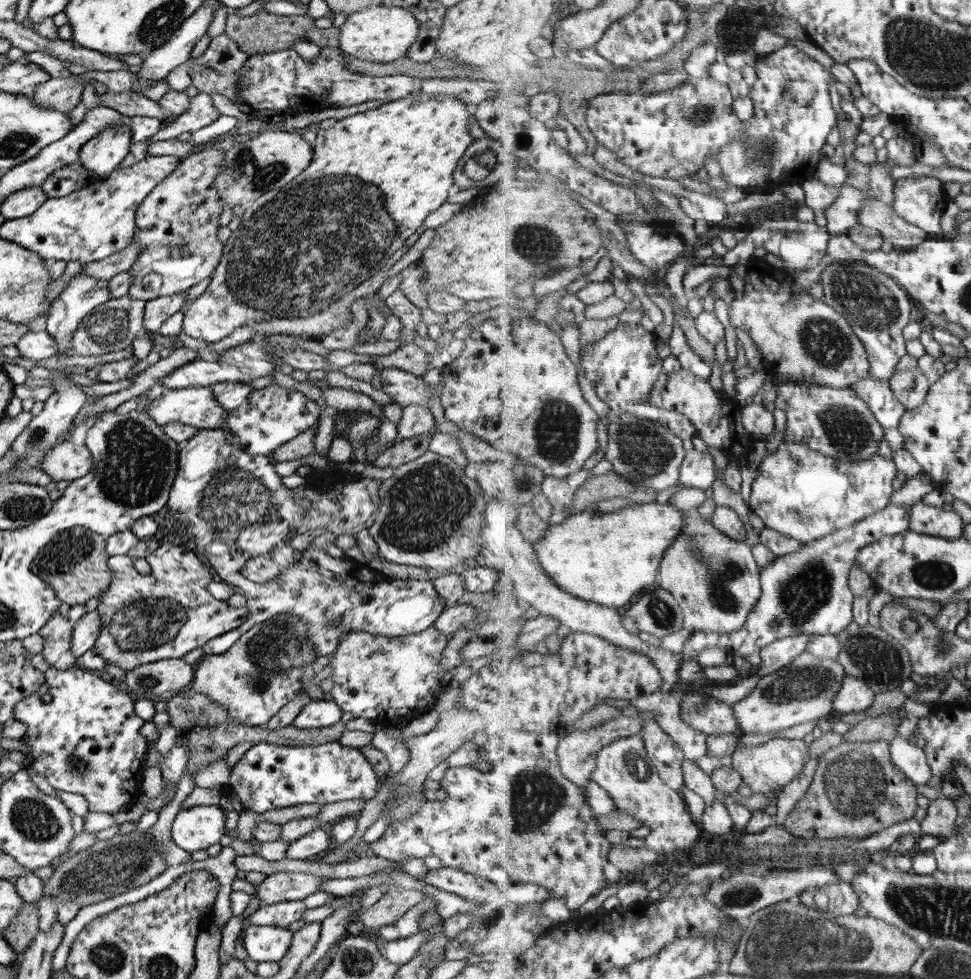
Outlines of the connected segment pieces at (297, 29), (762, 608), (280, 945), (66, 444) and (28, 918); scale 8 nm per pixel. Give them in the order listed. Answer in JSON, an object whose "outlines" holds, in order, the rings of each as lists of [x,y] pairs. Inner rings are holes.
{"outlines":[[[[257,9],[250,16],[239,17],[233,10],[228,10],[225,15],[224,35],[237,45],[237,49],[247,55],[263,54],[265,52],[277,52],[283,49],[293,49],[295,41],[307,39],[309,43],[315,44],[320,50],[323,47],[330,47],[338,50],[337,27],[316,28],[313,25],[314,19],[305,15],[276,15],[261,9]]],[[[889,503],[876,515],[845,527],[827,536],[804,543],[793,554],[775,557],[775,560],[761,568],[762,595],[760,602],[750,612],[743,628],[732,633],[696,632],[685,643],[682,655],[685,660],[696,660],[698,652],[706,648],[724,648],[731,657],[760,654],[766,646],[787,637],[805,633],[837,635],[853,622],[853,598],[855,596],[849,579],[860,550],[877,542],[884,536],[900,535],[911,527],[909,503]],[[778,620],[780,625],[773,626]]],[[[247,926],[242,946],[257,963],[278,962],[289,948],[292,932],[278,926]]],[[[68,440],[61,441],[44,454],[38,468],[53,482],[69,482],[90,471],[90,454],[84,445],[75,445]]],[[[24,903],[13,920],[2,930],[2,937],[14,952],[23,952],[37,933],[37,903]]]]}

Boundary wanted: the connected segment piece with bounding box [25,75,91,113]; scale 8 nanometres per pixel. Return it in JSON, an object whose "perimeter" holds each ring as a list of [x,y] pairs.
{"perimeter":[[[75,75],[51,77],[49,80],[35,85],[33,90],[25,95],[32,98],[32,102],[38,106],[67,113],[80,101],[83,90],[82,82],[91,84],[90,80],[82,80]]]}

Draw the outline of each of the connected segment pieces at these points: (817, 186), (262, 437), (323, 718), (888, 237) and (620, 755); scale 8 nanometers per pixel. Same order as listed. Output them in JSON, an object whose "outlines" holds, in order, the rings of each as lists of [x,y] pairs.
{"outlines":[[[[811,178],[800,183],[805,192],[806,206],[815,214],[815,221],[820,225],[827,225],[826,210],[840,199],[840,187],[834,187],[817,179]]],[[[271,383],[261,390],[253,390],[243,404],[228,411],[227,418],[220,428],[237,437],[238,447],[243,452],[267,456],[280,444],[295,438],[308,428],[313,428],[318,422],[319,411],[319,405],[305,397],[302,392],[286,390]]],[[[317,699],[309,701],[293,718],[291,726],[295,729],[315,729],[333,726],[339,722],[342,712],[333,701]]],[[[875,197],[862,204],[858,217],[860,224],[875,230],[885,242],[903,251],[915,249],[928,240],[925,230],[907,222],[892,205],[886,205]]],[[[641,735],[627,736],[627,738],[615,740],[615,742],[611,742],[609,746],[605,746],[598,754],[592,781],[603,788],[603,790],[613,798],[613,802],[615,802],[615,806],[619,811],[625,811],[626,814],[650,828],[651,831],[649,835],[647,835],[642,842],[644,846],[655,850],[659,854],[671,853],[674,850],[694,846],[703,829],[693,820],[693,816],[691,816],[690,819],[688,804],[680,792],[671,790],[671,788],[659,778],[657,768],[655,768],[653,760],[651,760],[649,754],[647,754],[645,740],[641,737]]]]}

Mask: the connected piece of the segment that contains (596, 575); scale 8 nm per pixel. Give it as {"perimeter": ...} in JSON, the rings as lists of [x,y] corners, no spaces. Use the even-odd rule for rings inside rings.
{"perimeter":[[[633,503],[621,508],[619,512],[575,513],[562,524],[549,527],[546,535],[529,548],[536,551],[539,562],[556,586],[581,600],[620,609],[627,602],[631,602],[633,596],[639,594],[643,588],[650,590],[658,586],[661,559],[684,527],[684,513],[670,503]]]}

